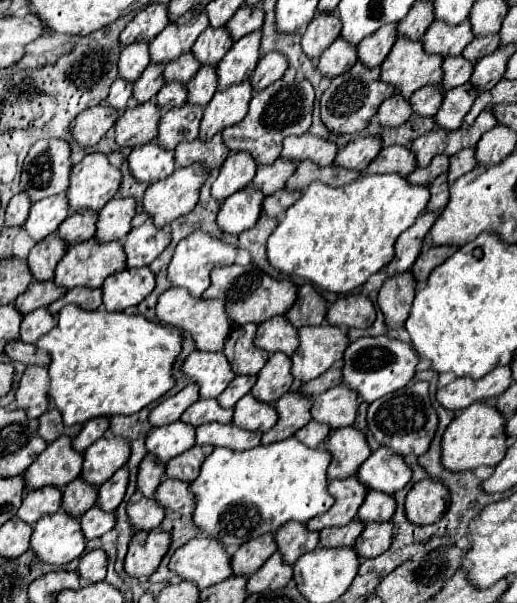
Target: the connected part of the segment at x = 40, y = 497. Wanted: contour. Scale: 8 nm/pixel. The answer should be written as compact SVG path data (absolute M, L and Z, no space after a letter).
M54 486L38 488L34 492L28 492L22 500L22 506L18 510L18 518L26 524L34 524L44 514L58 512L62 504L62 490Z

